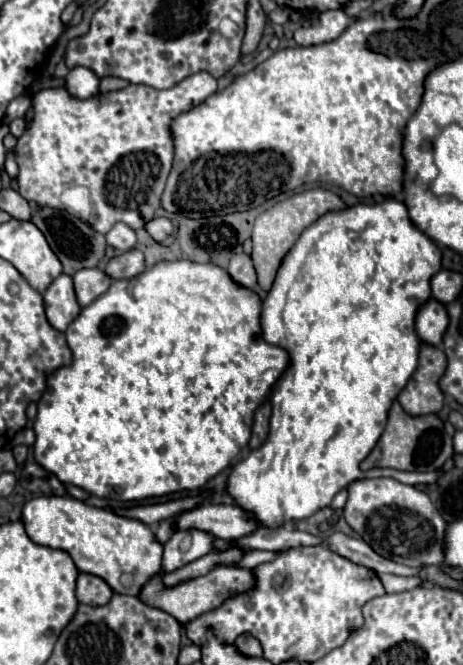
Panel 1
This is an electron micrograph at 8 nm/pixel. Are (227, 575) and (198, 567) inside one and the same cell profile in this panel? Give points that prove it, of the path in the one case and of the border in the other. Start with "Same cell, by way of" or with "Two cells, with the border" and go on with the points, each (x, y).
Two cells, with the border (161, 575), (162, 583), (167, 588), (173, 588), (173, 586), (177, 586), (181, 582), (205, 576), (206, 573), (209, 573), (217, 566), (238, 565)

